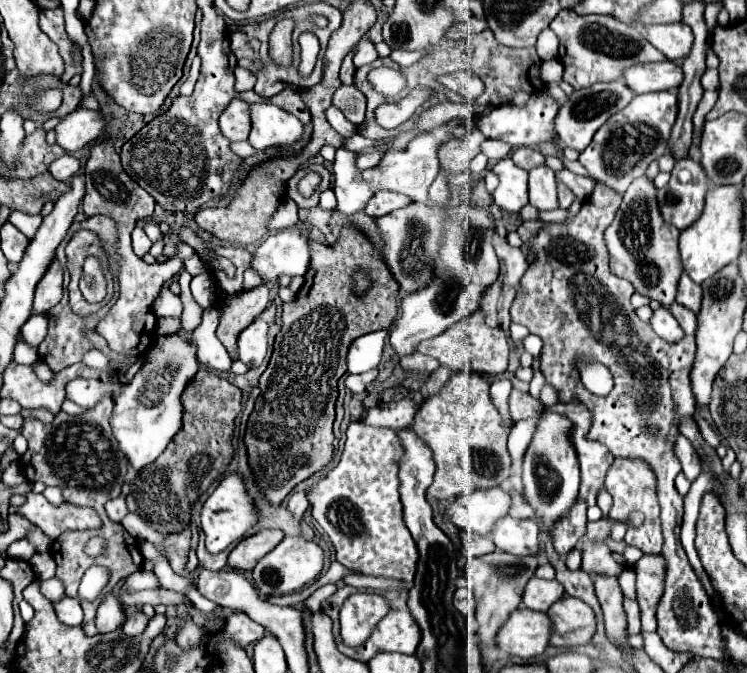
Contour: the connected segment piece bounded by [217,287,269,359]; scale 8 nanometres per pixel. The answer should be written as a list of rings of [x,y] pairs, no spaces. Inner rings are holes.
[[[255,287],[249,291],[241,291],[233,297],[217,297],[217,301],[223,305],[223,317],[217,327],[219,341],[225,345],[229,355],[233,359],[239,359],[237,353],[237,337],[247,325],[255,321],[257,315],[261,315],[269,305],[269,291],[267,287]]]

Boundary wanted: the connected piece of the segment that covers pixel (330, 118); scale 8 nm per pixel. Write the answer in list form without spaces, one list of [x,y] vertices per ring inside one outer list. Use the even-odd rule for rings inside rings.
[[[330,106],[326,113],[326,119],[329,124],[343,137],[350,138],[354,136],[356,131],[356,126],[348,121],[343,113],[335,106]]]

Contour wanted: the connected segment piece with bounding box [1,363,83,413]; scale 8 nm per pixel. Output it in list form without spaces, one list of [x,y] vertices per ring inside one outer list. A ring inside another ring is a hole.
[[[11,363],[5,371],[3,377],[3,387],[1,387],[1,397],[9,397],[21,403],[23,409],[37,409],[37,407],[47,407],[53,413],[59,413],[61,401],[65,397],[65,385],[75,379],[77,375],[83,375],[79,371],[65,368],[55,375],[53,383],[43,383],[37,379],[31,367],[27,365],[17,365]]]

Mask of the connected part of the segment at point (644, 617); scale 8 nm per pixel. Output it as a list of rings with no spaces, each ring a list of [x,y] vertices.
[[[643,555],[635,563],[637,573],[637,603],[641,609],[641,629],[655,631],[655,611],[665,587],[665,559],[663,555]]]

